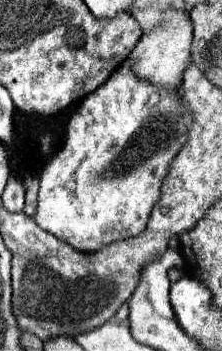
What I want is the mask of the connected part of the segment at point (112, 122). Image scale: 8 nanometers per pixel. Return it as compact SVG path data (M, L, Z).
M125 61L123 65L119 65L113 75L101 85L97 87L91 95L87 95L81 105L77 107L77 111L71 115L69 123L67 123L67 131L65 131L65 143L61 147L61 151L43 167L43 173L41 173L41 183L39 183L39 205L37 205L37 213L35 213L35 221L41 229L49 231L51 235L55 235L57 239L65 241L67 245L75 247L77 251L99 251L101 247L107 247L115 241L121 241L121 239L129 239L129 237L135 237L139 233L145 231L147 227L147 221L149 221L149 215L151 215L151 209L153 205L159 201L161 197L161 185L165 181L165 177L169 175L169 167L171 167L171 161L175 159L175 155L181 151L181 147L185 145L187 141L187 133L189 133L189 127L193 125L193 115L191 115L191 107L185 103L181 91L169 91L167 87L161 87L157 83L151 83L149 79L143 79L139 77L137 73L133 73L133 67L129 67L131 63Z

